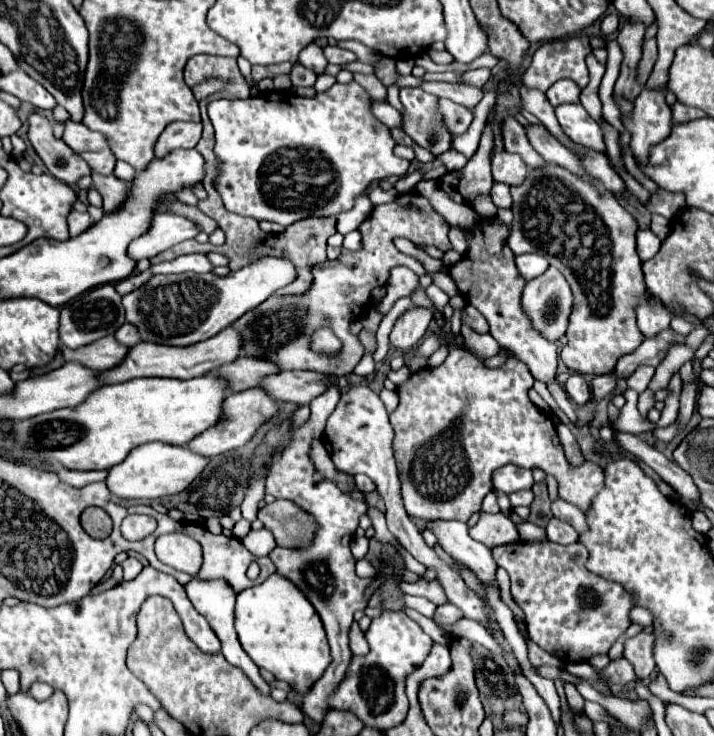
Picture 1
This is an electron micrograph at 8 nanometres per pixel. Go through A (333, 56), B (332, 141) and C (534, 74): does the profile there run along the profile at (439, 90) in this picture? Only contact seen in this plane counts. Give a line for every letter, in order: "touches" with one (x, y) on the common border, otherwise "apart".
A: apart
B: apart
C: apart

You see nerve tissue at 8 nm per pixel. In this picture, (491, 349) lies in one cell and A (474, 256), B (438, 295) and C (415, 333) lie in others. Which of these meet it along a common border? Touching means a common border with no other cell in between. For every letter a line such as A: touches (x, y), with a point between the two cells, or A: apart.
A: touches (495, 339)
B: apart
C: apart

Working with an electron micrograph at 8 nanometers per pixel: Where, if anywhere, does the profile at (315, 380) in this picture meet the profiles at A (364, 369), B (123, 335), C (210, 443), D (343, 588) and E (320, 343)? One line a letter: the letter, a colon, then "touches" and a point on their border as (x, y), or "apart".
A: apart
B: apart
C: touches (267, 394)
D: touches (319, 395)
E: apart

